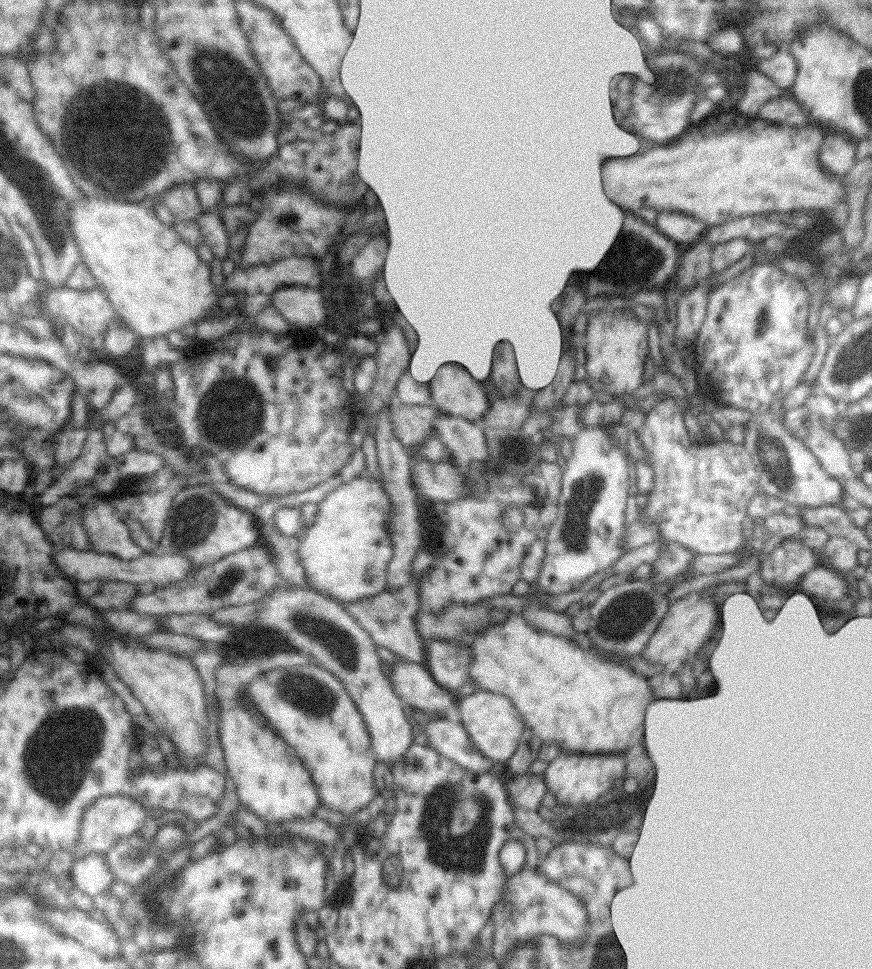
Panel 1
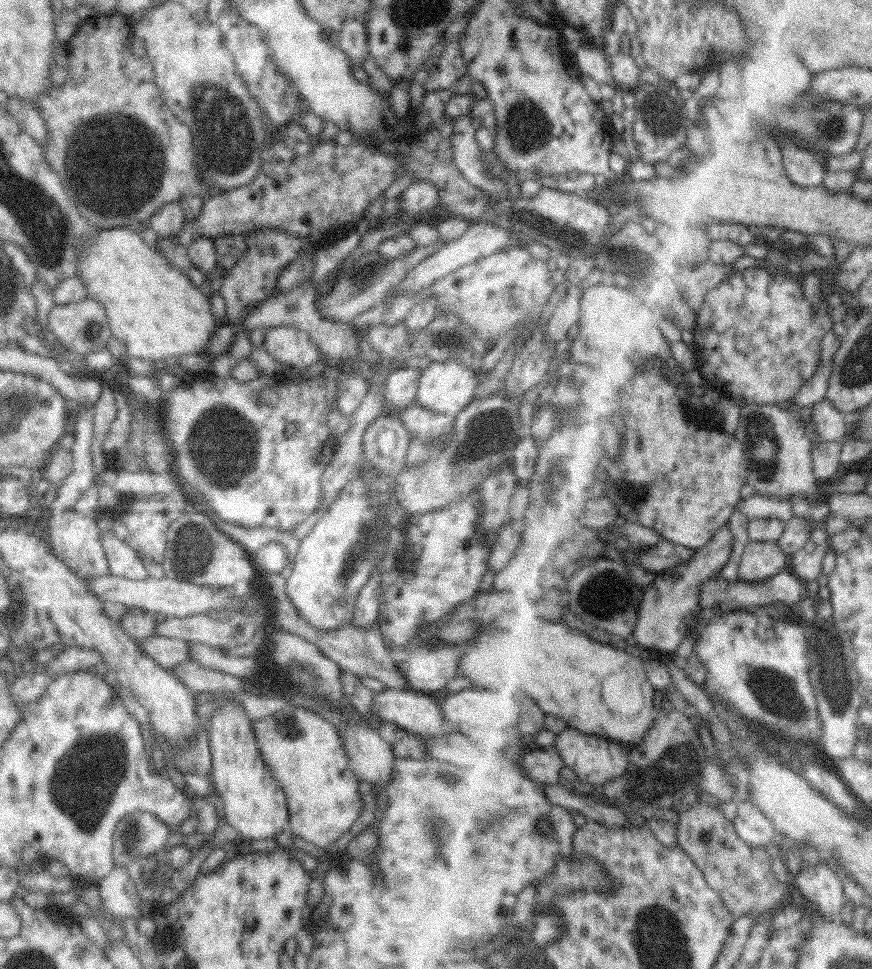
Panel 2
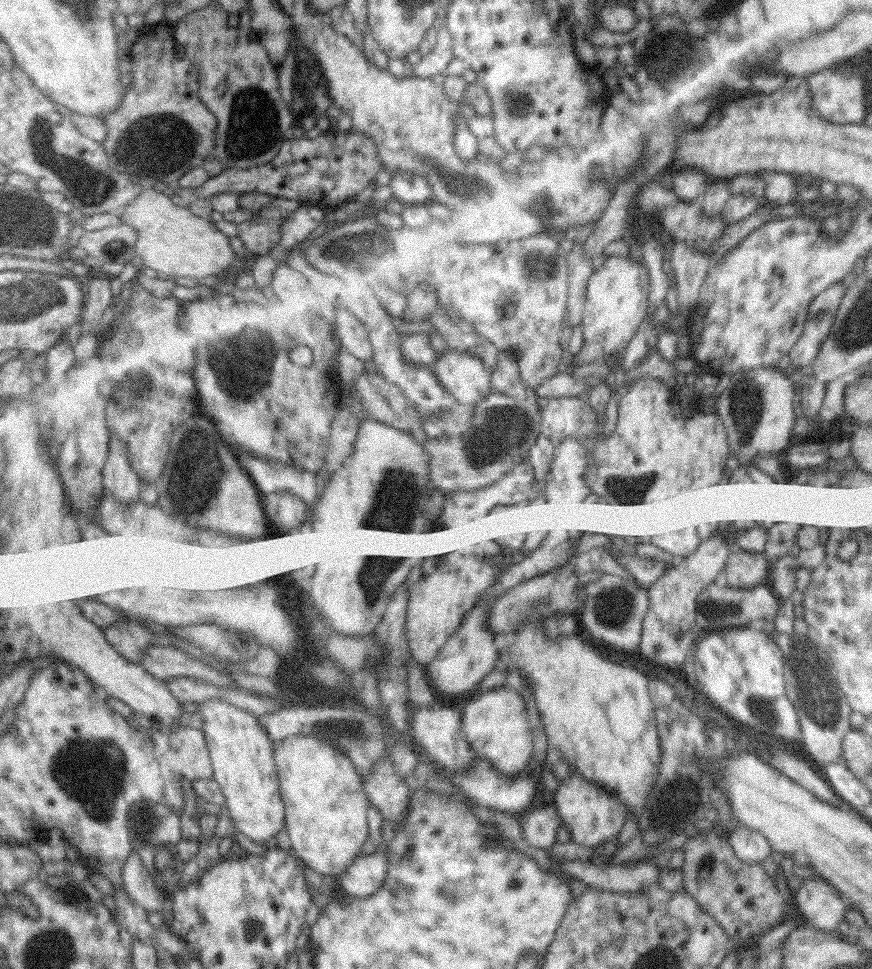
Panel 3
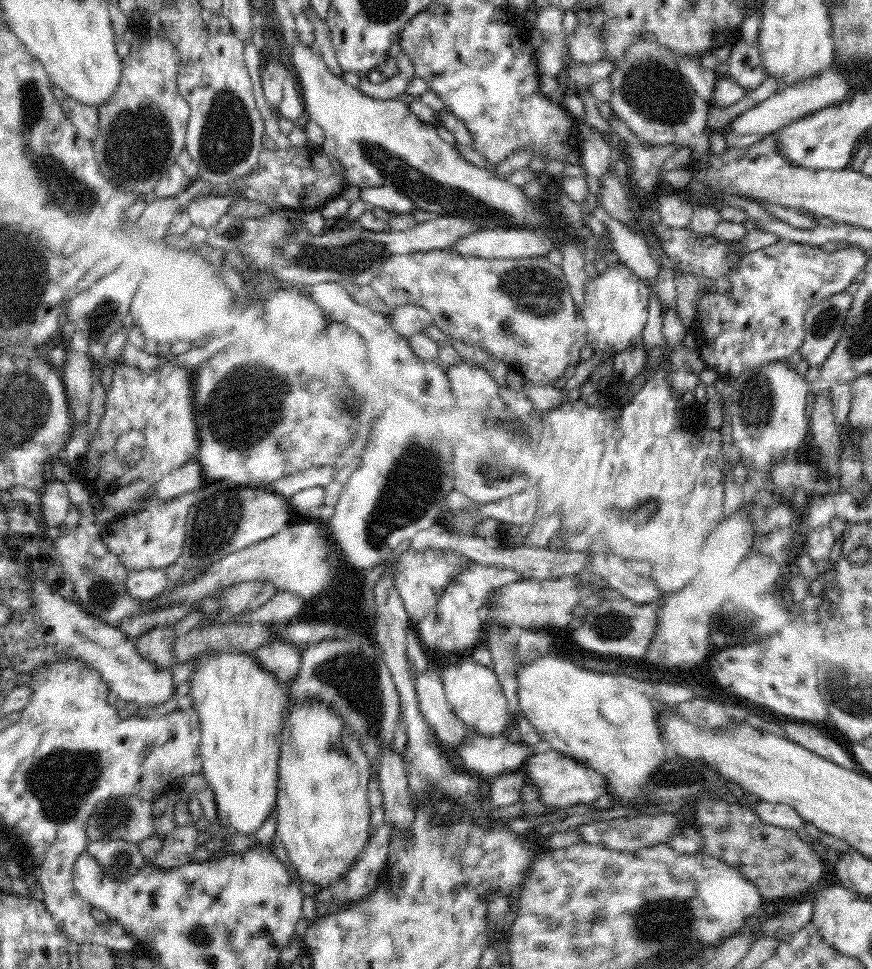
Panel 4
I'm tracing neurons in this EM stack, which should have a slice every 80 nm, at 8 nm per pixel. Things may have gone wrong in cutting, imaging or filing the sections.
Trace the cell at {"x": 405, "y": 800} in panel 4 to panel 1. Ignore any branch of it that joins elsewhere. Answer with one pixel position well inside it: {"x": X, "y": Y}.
{"x": 316, "y": 623}

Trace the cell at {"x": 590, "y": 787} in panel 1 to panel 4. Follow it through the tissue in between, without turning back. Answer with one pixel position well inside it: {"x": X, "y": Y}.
{"x": 566, "y": 784}

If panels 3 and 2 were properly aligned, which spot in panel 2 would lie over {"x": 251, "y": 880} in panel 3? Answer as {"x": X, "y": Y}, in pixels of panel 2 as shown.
{"x": 249, "y": 877}

